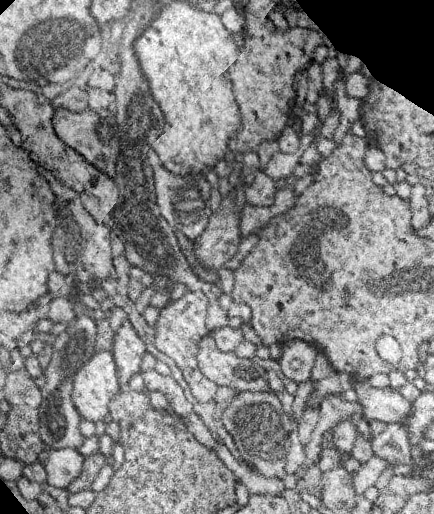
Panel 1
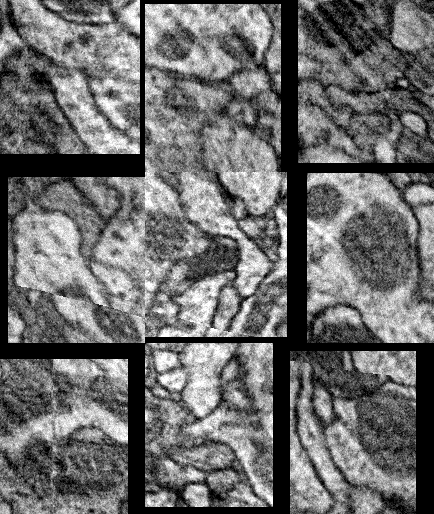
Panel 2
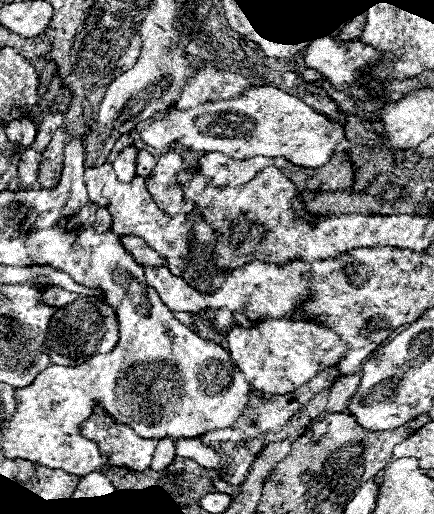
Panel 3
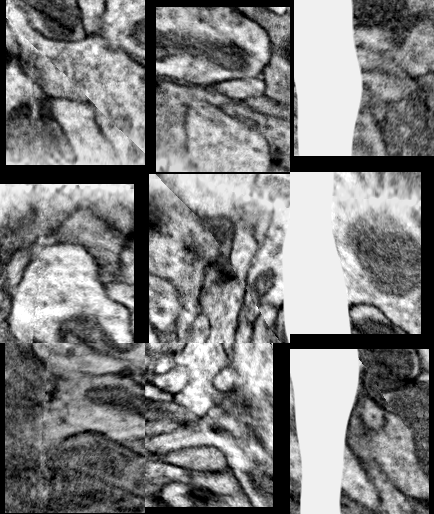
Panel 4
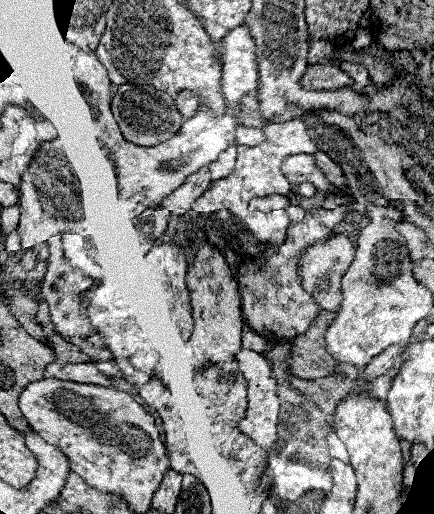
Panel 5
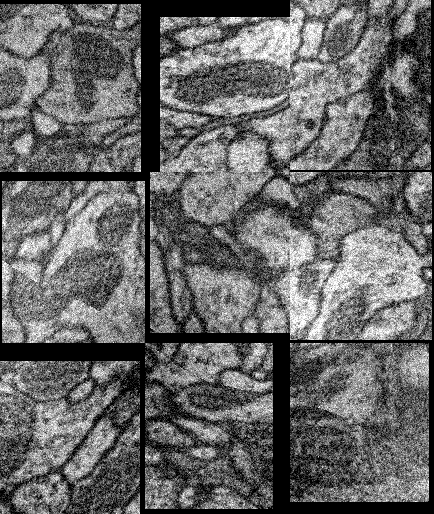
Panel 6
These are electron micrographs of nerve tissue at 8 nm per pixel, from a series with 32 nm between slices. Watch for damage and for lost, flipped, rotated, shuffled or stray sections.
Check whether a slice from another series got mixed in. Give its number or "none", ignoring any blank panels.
1

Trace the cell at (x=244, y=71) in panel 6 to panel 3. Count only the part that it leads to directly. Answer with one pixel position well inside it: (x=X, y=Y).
(x=432, y=353)

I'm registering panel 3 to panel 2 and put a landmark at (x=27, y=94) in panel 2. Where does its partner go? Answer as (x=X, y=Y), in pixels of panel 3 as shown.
(x=422, y=192)

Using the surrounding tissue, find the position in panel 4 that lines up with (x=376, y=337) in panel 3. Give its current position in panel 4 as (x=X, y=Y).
(x=171, y=89)

